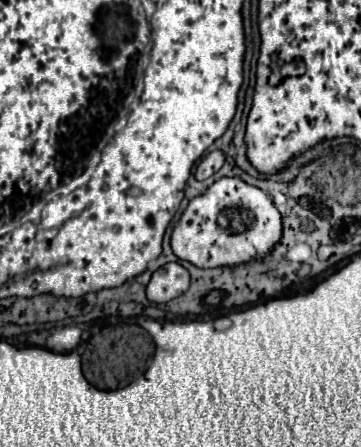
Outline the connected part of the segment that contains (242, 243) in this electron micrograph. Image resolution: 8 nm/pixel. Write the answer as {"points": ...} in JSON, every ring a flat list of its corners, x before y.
{"points":[[220,178,206,192,192,198,186,212,172,232,172,250,180,260,186,260,198,268,218,268,218,266,240,266,252,260,264,260,282,238,282,216,272,204,266,192,256,186,242,182,240,178]]}

